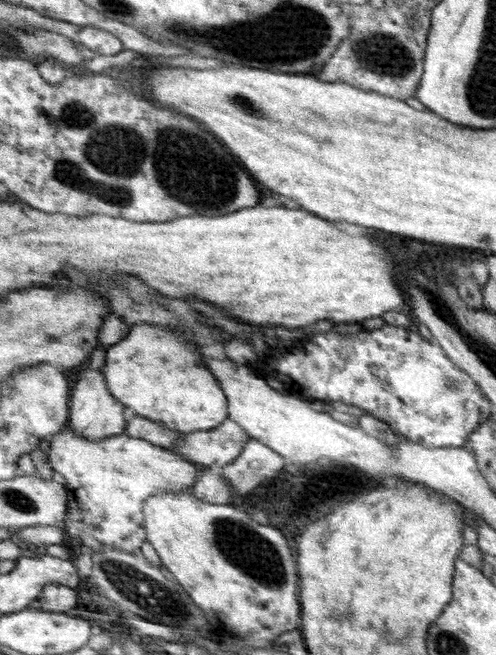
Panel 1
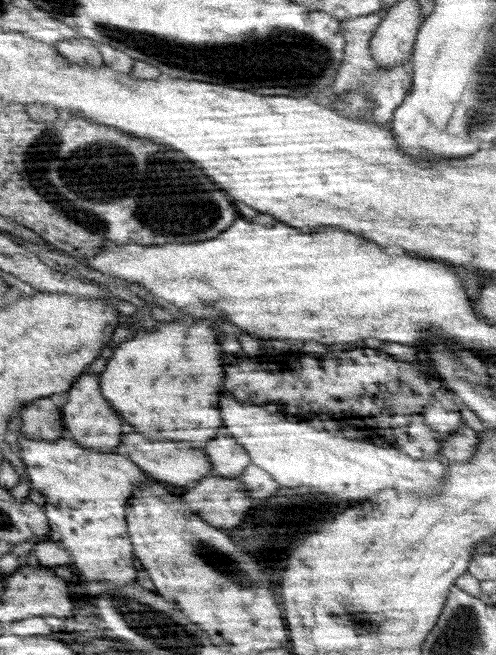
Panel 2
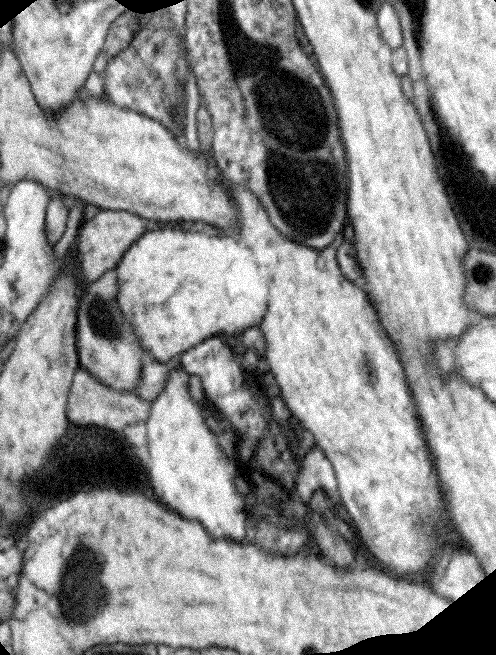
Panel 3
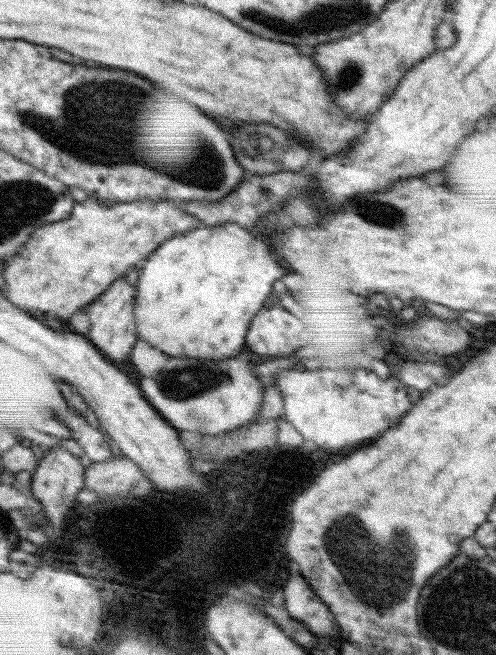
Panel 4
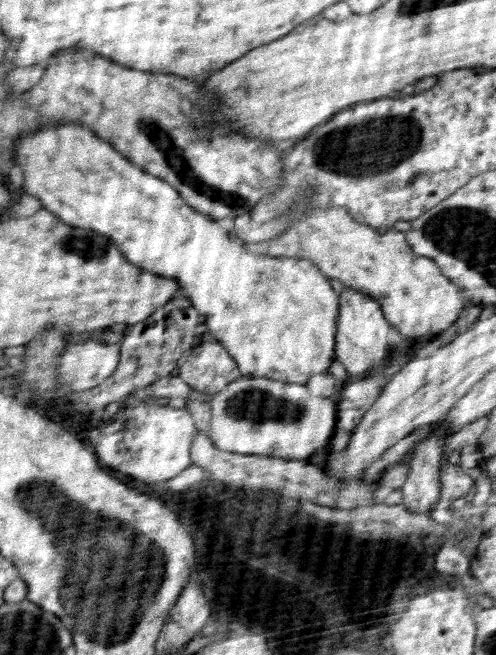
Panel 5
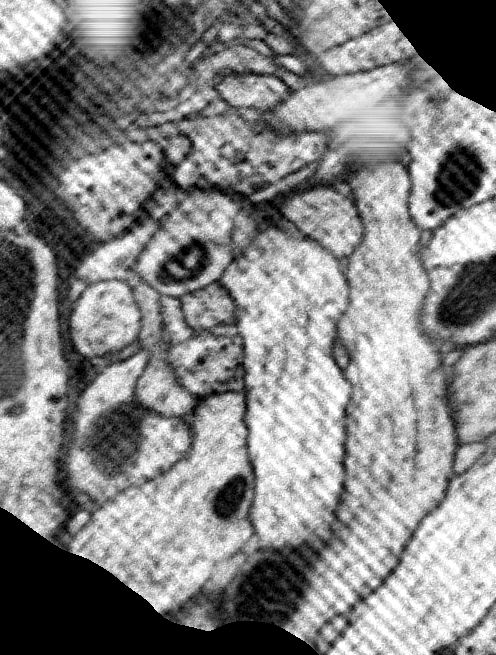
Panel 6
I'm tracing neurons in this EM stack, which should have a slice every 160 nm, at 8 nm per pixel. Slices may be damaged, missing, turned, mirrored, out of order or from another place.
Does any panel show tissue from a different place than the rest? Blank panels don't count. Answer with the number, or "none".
none

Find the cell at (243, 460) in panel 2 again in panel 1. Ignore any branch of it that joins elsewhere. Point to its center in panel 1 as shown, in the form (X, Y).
(219, 446)

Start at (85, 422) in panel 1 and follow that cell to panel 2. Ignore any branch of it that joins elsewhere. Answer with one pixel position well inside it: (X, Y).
(91, 420)

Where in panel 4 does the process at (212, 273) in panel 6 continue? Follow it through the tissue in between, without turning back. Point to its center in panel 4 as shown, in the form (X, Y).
(207, 397)

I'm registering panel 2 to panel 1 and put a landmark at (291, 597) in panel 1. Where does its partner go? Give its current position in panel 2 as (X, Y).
(281, 618)

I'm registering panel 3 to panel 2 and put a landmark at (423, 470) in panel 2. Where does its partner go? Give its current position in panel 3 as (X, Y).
(234, 549)

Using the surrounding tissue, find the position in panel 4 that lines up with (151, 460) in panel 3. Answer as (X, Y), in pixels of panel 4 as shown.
(308, 436)

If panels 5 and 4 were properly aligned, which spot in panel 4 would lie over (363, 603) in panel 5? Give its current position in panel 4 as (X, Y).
(125, 569)

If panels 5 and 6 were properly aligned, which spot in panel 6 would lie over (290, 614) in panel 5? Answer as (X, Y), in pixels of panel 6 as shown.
(39, 106)

